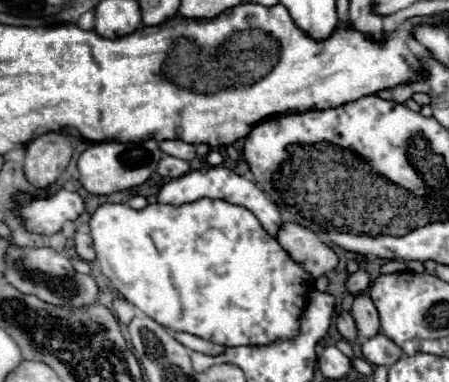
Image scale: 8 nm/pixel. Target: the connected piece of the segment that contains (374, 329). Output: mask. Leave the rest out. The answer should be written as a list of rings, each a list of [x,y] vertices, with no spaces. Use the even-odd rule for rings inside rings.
[[[367,294],[355,296],[351,314],[355,318],[357,332],[359,332],[361,340],[367,340],[367,338],[379,334],[379,314],[377,314],[377,308],[373,306],[373,302]]]

